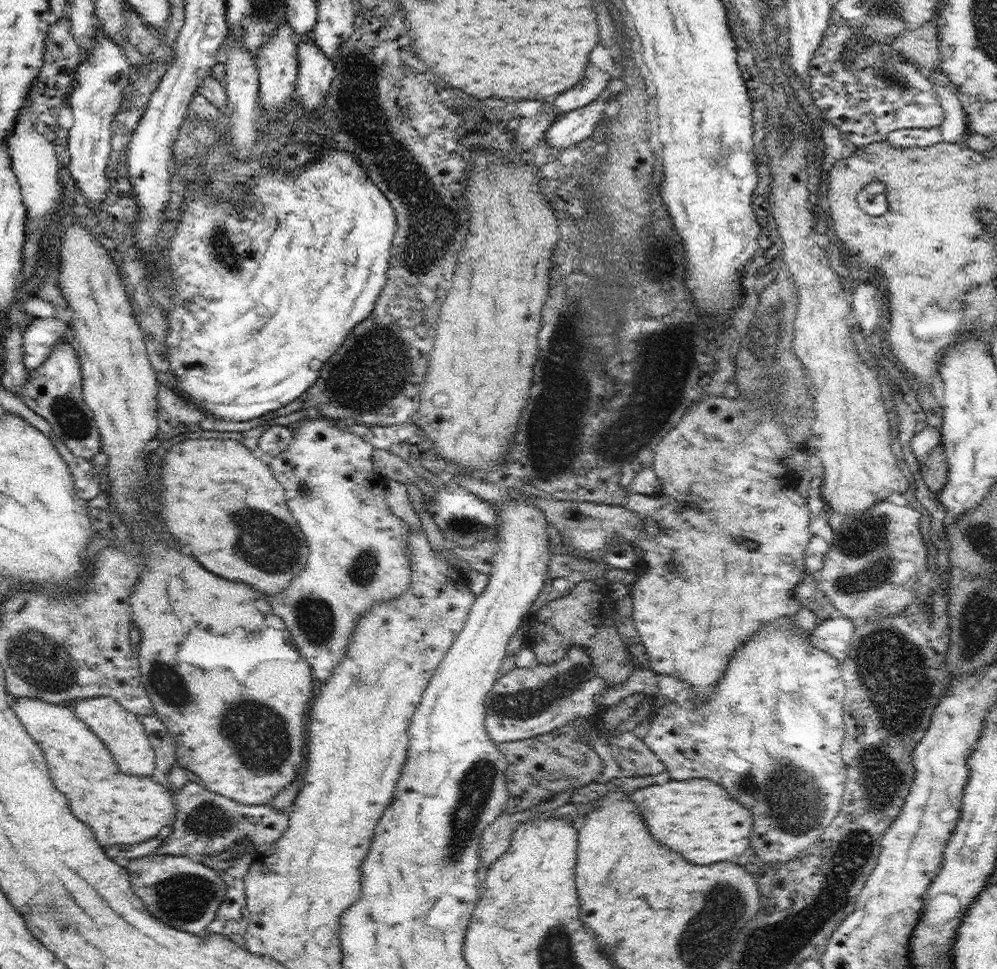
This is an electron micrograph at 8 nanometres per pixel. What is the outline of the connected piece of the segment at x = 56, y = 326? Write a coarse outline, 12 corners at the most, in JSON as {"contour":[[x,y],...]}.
{"contour":[[35,318],[23,336],[27,370],[40,368],[71,326]]}

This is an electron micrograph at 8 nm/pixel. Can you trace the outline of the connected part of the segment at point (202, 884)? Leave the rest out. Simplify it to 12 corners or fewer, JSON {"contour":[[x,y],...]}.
{"contour":[[148,856],[128,868],[145,908],[203,935],[226,898],[214,868]]}

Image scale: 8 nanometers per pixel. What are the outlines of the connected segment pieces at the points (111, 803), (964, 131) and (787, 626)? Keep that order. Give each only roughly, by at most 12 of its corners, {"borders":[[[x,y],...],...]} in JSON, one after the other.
{"borders":[[[14,699],[54,786],[100,846],[174,820],[172,792],[126,776],[68,707]],[[941,68],[927,72],[945,117],[941,140],[965,140],[966,114]],[[766,624],[708,702],[676,676],[646,746],[722,786],[790,862],[845,792],[841,659]]]}

